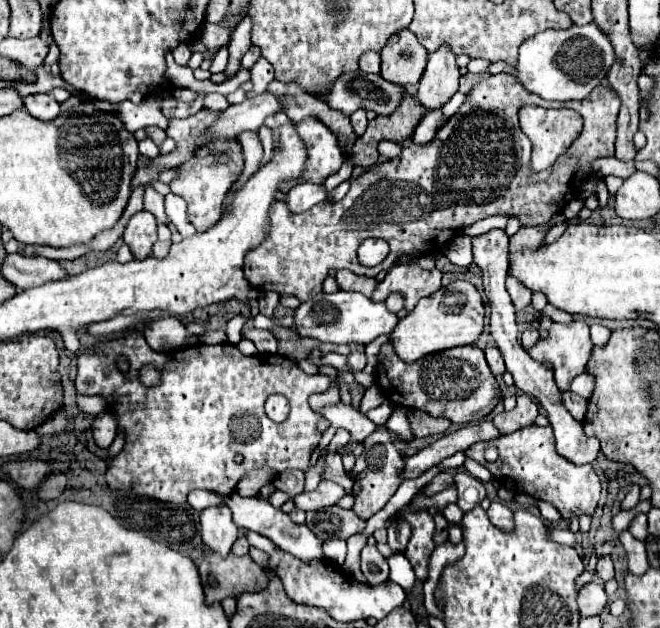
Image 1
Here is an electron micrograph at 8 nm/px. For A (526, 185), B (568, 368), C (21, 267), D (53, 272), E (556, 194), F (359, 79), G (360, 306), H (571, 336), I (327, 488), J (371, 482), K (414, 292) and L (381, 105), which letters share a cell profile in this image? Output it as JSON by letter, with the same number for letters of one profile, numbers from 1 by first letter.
{"A":1,"B":2,"C":3,"D":3,"E":1,"F":4,"G":5,"H":2,"I":6,"J":7,"K":8,"L":4}

